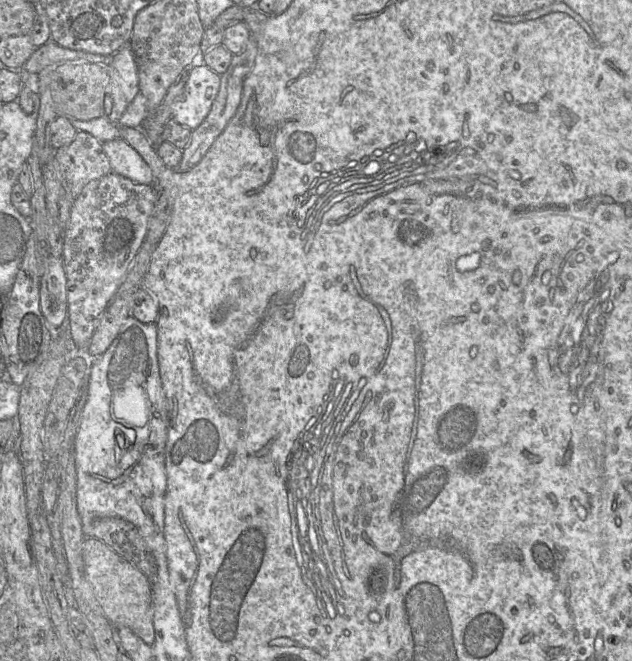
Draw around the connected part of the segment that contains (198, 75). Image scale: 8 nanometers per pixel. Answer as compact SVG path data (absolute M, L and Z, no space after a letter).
M196 62L187 72L182 96L173 105L172 118L194 130L208 115L220 88L221 75L204 62Z

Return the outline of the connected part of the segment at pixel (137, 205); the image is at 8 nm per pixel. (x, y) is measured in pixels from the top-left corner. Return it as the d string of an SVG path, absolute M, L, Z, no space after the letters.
M111 172L89 182L74 200L62 261L67 280L67 329L78 349L88 348L102 313L143 245L156 199L156 186L134 183Z

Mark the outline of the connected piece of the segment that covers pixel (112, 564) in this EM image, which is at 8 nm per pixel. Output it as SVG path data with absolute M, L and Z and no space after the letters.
M94 537L84 538L82 555L88 579L95 596L113 627L126 627L152 645L153 626L152 588L149 579L134 565Z

